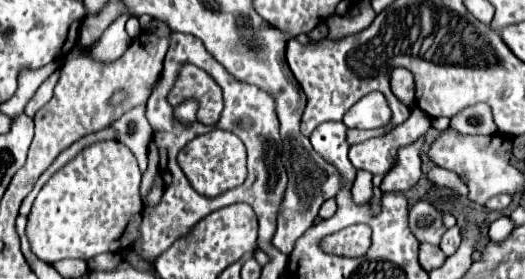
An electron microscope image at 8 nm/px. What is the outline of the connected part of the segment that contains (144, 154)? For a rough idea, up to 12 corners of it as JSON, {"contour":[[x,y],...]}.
{"contour":[[145,106],[125,112],[109,128],[83,136],[83,148],[109,138],[148,165],[153,128]]}

